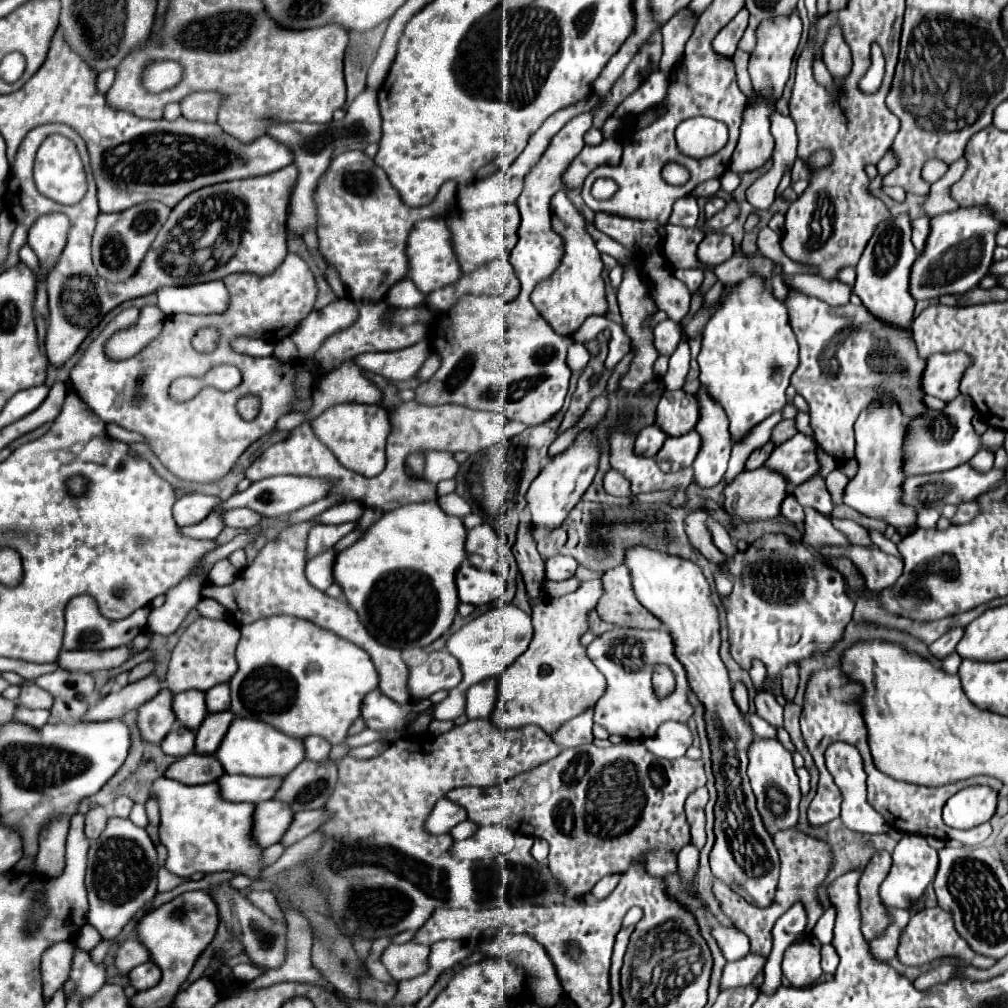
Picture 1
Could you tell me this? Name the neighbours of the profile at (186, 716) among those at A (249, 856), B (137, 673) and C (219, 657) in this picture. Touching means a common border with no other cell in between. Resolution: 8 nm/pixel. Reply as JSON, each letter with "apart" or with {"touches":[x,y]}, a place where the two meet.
{"A":"apart","B":"apart","C":{"touches":[190,689]}}

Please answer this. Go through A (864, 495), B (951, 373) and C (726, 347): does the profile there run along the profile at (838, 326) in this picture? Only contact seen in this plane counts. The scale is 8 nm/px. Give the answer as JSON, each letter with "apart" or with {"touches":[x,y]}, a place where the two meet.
{"A":{"touches":[867,405]},"B":{"touches":[920,376]},"C":{"touches":[796,341]}}

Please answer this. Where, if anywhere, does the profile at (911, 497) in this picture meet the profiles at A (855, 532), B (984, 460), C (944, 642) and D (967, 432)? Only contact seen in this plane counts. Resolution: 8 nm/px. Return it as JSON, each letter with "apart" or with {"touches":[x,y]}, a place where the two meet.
{"A":"apart","B":{"touches":[978,470]},"C":"apart","D":{"touches":[937,472]}}

